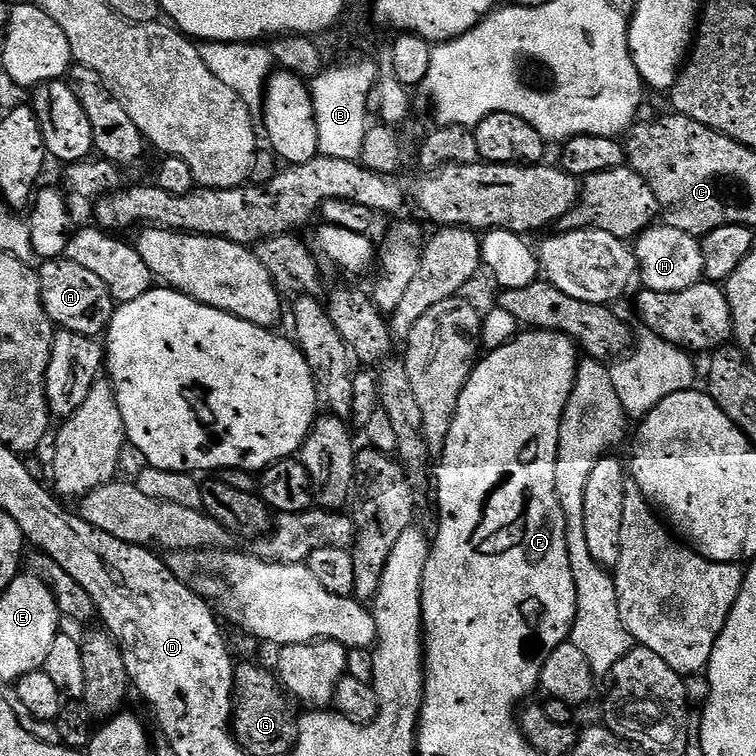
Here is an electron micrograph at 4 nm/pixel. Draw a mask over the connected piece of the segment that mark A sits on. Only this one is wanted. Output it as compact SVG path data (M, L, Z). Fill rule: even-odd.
M59 258L45 259L39 265L38 275L42 306L57 329L93 338L103 337L107 333L108 324L118 305L110 294L110 286L106 286L106 282L98 278L98 274L78 266L78 262Z

